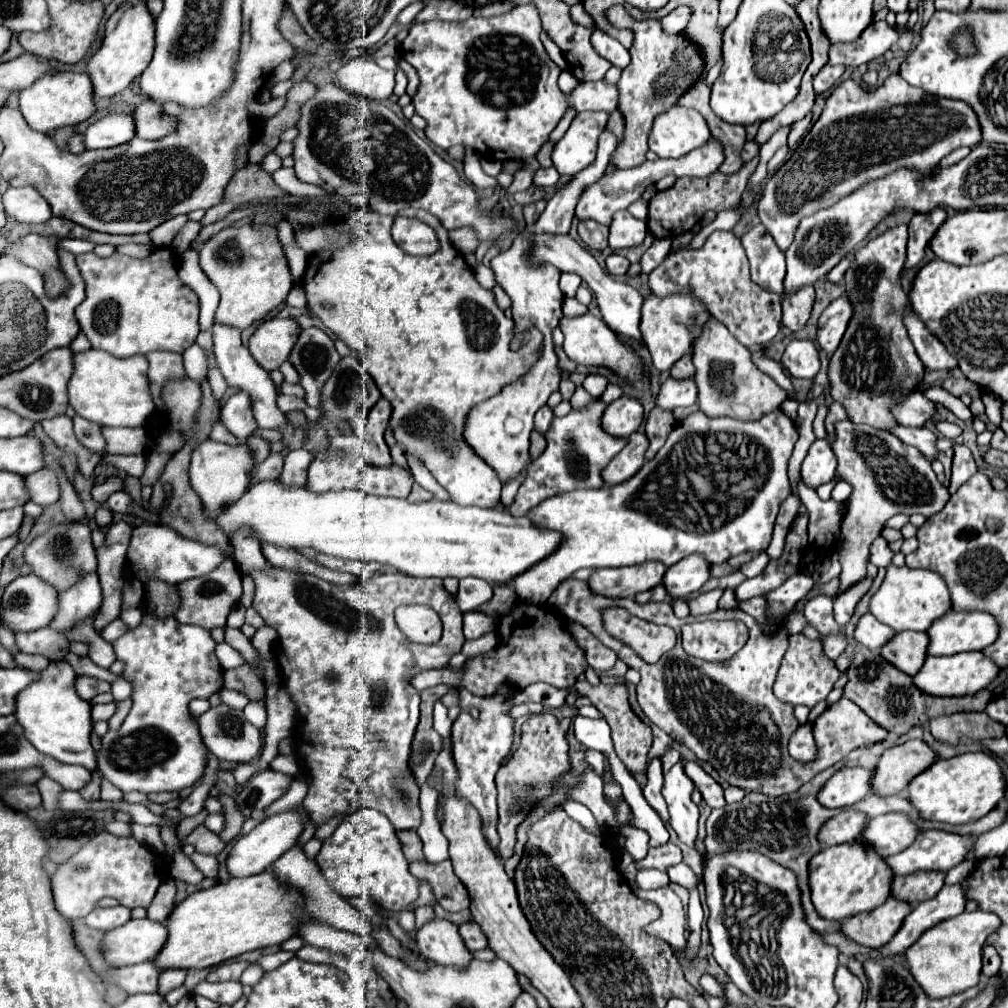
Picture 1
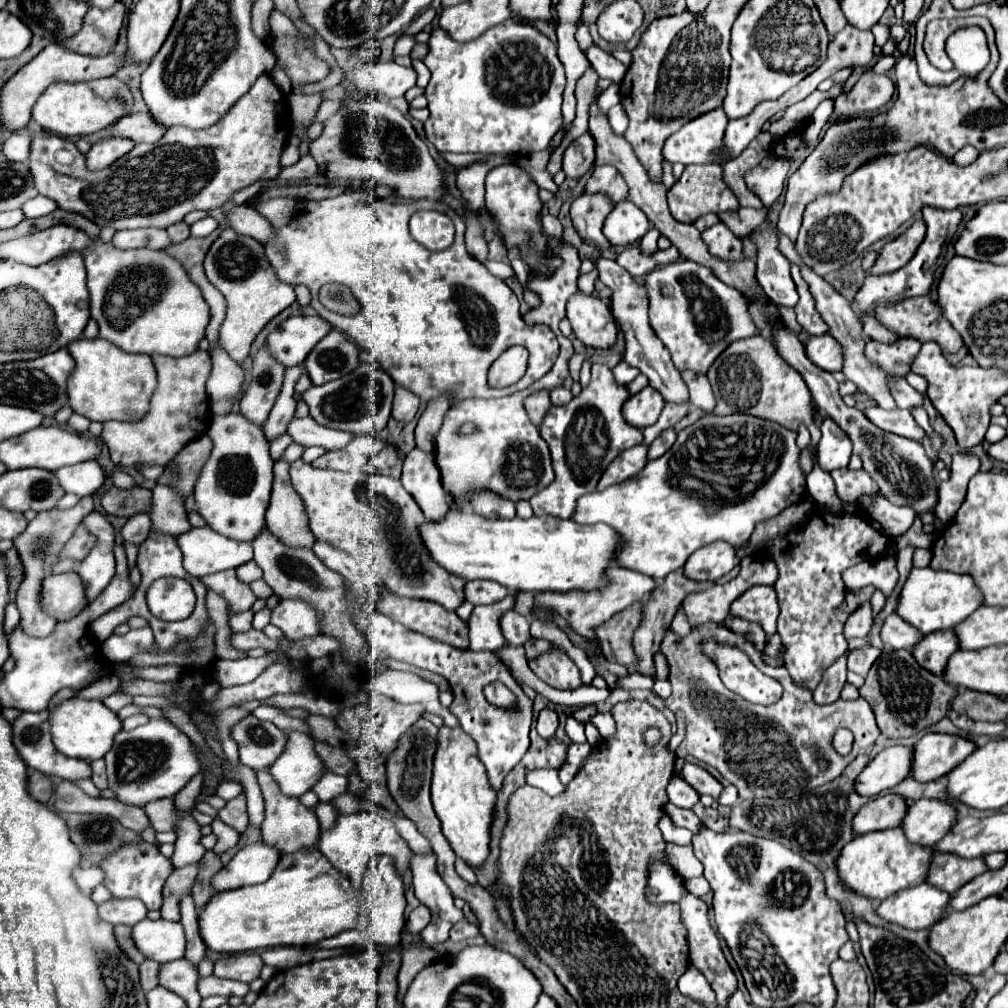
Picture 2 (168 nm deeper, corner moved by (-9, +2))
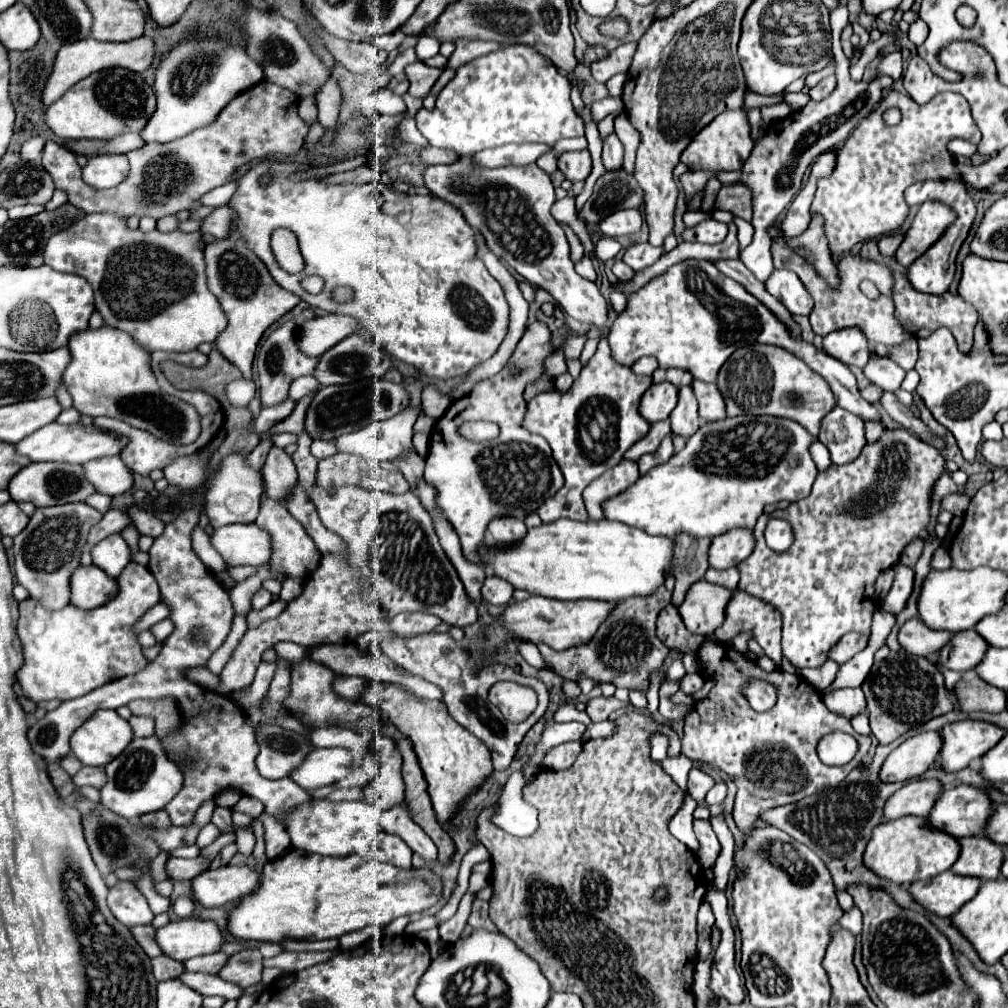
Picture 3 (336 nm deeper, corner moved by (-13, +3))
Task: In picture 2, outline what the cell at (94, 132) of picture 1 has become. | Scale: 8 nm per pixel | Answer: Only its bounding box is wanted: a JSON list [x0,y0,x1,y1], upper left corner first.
[86,136,134,170]

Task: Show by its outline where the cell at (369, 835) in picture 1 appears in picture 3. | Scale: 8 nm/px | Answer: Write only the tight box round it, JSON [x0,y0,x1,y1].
[286,799,382,857]

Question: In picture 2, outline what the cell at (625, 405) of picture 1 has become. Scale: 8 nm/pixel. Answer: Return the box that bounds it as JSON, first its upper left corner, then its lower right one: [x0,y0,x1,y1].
[622,386,664,430]

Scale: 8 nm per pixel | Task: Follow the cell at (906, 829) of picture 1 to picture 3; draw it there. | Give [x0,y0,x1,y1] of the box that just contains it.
[928,785,994,839]

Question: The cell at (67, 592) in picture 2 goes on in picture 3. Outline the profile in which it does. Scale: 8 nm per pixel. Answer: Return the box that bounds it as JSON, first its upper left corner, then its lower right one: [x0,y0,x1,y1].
[70,565,118,609]

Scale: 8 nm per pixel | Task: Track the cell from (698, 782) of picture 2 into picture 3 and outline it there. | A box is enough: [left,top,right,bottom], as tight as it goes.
[688,767,714,803]

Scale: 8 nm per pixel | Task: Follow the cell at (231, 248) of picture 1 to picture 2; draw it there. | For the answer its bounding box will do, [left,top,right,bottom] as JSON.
[204,228,296,362]

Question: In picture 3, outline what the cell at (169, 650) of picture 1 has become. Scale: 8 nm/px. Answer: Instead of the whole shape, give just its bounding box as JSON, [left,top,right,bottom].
[100,735,184,819]

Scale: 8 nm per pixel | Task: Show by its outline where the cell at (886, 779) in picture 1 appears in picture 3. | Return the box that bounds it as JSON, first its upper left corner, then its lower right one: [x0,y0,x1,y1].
[940,721,1004,771]

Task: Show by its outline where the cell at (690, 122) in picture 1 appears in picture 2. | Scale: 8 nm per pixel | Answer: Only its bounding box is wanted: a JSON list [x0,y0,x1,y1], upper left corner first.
[664,108,728,164]

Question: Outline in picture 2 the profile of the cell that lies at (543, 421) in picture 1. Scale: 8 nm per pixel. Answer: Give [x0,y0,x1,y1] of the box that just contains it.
[550,388,572,404]

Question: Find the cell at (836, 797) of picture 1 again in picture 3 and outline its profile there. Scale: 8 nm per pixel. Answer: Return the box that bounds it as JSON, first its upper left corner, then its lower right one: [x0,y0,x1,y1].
[880,731,942,781]

